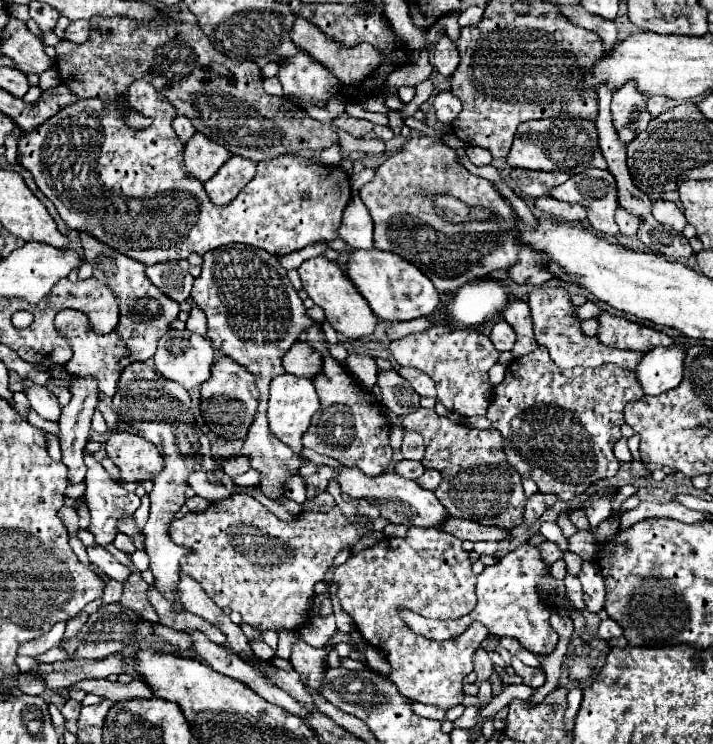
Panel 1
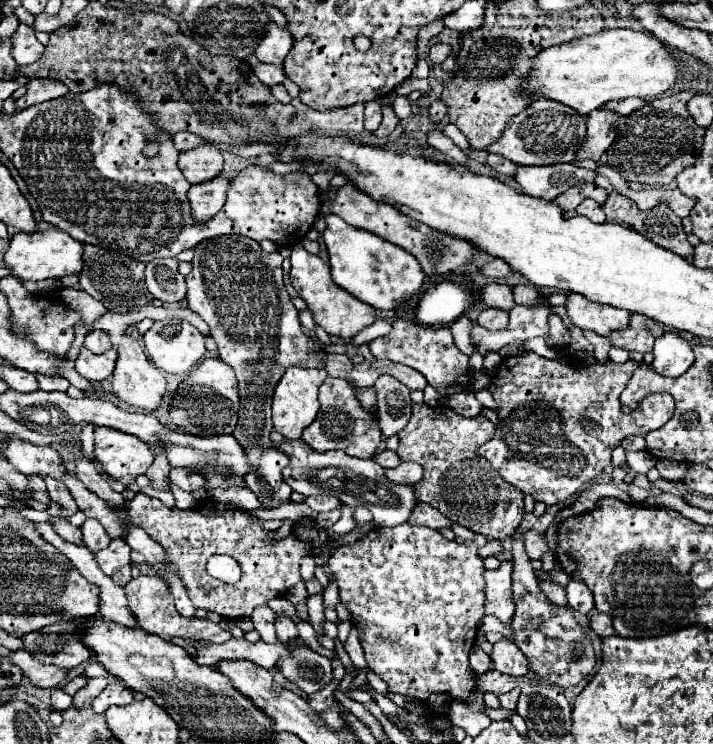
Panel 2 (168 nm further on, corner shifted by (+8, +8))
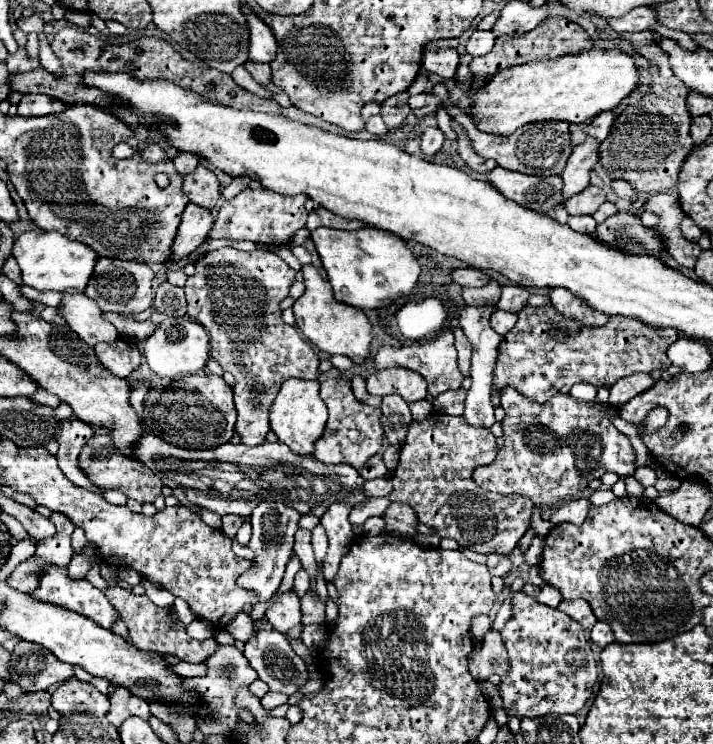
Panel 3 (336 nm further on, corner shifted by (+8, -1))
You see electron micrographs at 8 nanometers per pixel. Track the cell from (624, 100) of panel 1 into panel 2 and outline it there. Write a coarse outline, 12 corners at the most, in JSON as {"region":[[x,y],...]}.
{"region":[[612,109],[588,115],[586,145],[578,159],[594,159],[614,143],[626,115]]}

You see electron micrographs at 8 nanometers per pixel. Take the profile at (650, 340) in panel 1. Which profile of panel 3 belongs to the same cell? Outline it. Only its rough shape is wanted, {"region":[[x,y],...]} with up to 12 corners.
{"region":[[552,288],[550,300],[568,318],[602,326],[606,314],[590,308],[566,288]]}

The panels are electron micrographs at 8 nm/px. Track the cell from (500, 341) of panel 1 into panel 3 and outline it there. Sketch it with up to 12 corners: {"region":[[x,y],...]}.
{"region":[[496,310],[490,318],[500,336],[508,334],[518,322],[516,312]]}

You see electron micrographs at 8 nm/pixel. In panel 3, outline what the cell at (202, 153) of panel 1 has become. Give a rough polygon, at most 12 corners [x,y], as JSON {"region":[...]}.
{"region":[[198,166],[184,178],[192,204],[212,210],[220,198],[214,172]]}

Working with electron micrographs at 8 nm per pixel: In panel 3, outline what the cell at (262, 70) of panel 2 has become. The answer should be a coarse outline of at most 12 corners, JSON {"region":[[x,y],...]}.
{"region":[[246,62],[244,68],[258,84],[270,82],[268,64]]}

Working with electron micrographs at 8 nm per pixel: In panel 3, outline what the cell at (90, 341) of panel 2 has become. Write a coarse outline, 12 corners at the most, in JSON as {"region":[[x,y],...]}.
{"region":[[134,342],[94,346],[102,366],[130,376],[142,362]]}

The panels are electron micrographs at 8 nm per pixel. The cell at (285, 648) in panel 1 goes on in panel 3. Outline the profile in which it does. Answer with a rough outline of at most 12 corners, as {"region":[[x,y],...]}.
{"region":[[240,612],[226,630],[246,642],[254,632],[254,620]]}

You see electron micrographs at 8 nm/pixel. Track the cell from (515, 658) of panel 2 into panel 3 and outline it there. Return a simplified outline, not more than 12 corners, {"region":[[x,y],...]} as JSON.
{"region":[[488,630],[480,652],[468,656],[478,682],[506,674],[510,662],[500,632]]}

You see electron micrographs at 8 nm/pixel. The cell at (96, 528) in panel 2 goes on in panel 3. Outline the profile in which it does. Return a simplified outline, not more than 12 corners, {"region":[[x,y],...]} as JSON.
{"region":[[88,544],[84,554],[74,554],[68,576],[82,580],[96,562],[94,546]]}

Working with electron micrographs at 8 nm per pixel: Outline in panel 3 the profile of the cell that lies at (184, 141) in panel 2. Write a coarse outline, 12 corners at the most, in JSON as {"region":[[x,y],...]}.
{"region":[[192,154],[174,158],[176,172],[182,178],[194,172],[200,158]]}

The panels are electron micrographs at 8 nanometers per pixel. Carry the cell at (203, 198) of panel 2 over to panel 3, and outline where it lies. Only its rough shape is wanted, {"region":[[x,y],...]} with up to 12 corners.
{"region":[[190,202],[170,262],[180,262],[208,238],[212,212]]}

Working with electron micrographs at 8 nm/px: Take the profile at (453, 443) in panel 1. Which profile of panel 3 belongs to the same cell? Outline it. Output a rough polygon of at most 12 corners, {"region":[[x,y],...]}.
{"region":[[462,416],[410,424],[388,498],[442,538],[508,554],[532,502],[486,492],[496,438]]}

